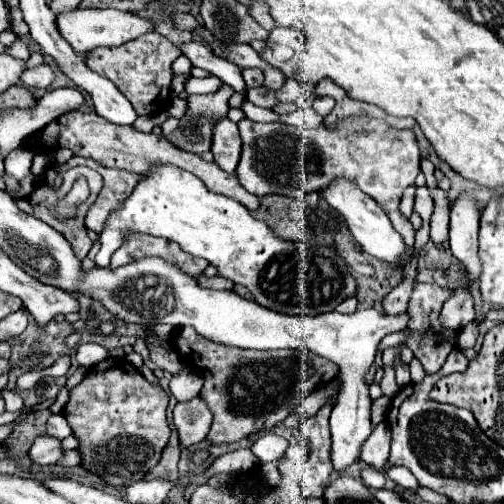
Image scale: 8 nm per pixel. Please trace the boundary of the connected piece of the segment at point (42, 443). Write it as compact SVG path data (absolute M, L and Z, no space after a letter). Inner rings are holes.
M39 436L31 450L29 450L29 460L33 464L55 464L61 456L63 456L63 450L61 450L61 442L57 438L51 438L51 436Z

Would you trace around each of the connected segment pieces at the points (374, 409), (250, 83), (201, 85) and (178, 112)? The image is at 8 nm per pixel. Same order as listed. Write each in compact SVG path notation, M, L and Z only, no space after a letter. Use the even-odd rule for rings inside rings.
M381 396L379 400L373 402L373 406L371 406L371 420L373 420L373 424L383 422L387 408L389 408L389 398L385 398L385 396Z
M258 68L245 69L242 72L243 79L247 84L247 90L254 87L263 86L264 74Z
M217 76L207 78L189 78L185 84L187 94L213 94L221 88L221 80Z
M173 96L173 98L169 100L169 104L167 104L167 112L169 112L169 116L173 116L173 118L181 118L181 116L187 112L187 106L189 106L187 98Z

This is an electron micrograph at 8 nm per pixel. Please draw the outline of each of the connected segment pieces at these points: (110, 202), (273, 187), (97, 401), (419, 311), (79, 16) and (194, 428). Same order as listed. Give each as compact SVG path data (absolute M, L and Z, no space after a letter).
M73 156L69 162L55 166L59 174L63 174L65 170L73 168L73 166L89 166L93 170L97 170L103 176L103 190L99 192L95 204L89 208L85 224L89 230L93 232L101 232L105 228L105 220L111 212L115 212L123 200L129 198L129 194L133 192L135 184L141 182L141 174L133 174L133 172L125 172L125 170L115 170L115 168L105 168L101 164L95 164L93 160L85 160L85 158L77 158Z
M369 116L343 118L333 128L321 124L315 130L283 122L261 124L243 118L239 122L239 134L243 146L235 174L247 192L255 196L279 194L299 198L325 190L333 180L353 180L361 192L371 196L383 208L393 228L403 236L405 244L413 248L415 228L399 210L403 190L413 184L419 174L421 152L411 130L397 130L385 120Z
M107 358L89 368L85 378L69 390L69 400L63 408L63 416L69 422L73 436L79 440L77 450L81 454L81 466L111 486L129 486L137 480L143 480L146 472L160 461L171 435L167 421L168 404L169 396L163 392L163 388L149 384L125 358Z
M419 282L413 284L413 292L409 298L409 308L407 308L407 314L409 314L407 348L423 364L425 374L439 372L439 368L445 364L449 352L457 346L457 330L449 330L439 324L439 312L451 296L453 296L451 288L441 288L435 284L419 284Z
M75 8L71 12L57 16L57 28L61 36L71 44L71 48L77 54L85 54L97 46L119 46L129 40L135 40L137 36L143 36L147 32L153 32L155 26L151 20L141 18L131 12L117 12L117 10L83 10Z
M199 396L187 402L179 402L173 410L175 428L179 432L179 448L185 450L193 444L199 444L207 438L207 432L211 428L211 412Z

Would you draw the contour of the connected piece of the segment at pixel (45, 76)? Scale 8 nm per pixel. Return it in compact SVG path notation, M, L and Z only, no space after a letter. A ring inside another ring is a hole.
M41 64L37 68L29 68L21 74L21 82L27 88L47 88L53 82L55 74L49 64Z

